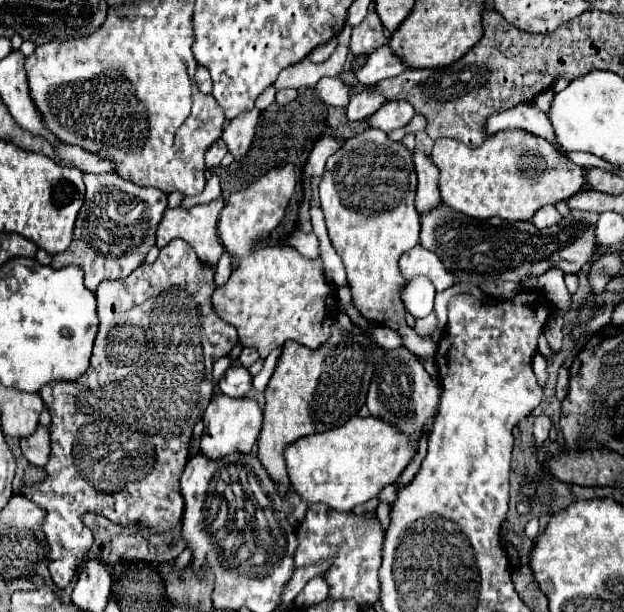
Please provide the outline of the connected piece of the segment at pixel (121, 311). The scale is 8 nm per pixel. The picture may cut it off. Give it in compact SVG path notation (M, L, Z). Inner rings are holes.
M172 240L168 246L164 246L160 250L160 256L154 264L142 264L140 268L136 268L128 278L124 280L114 280L114 282L102 282L102 286L98 286L98 290L94 292L96 296L96 302L98 302L98 318L100 318L100 324L98 324L98 334L96 334L96 340L94 340L94 350L92 350L92 356L90 356L90 368L88 372L82 376L82 378L76 378L74 382L66 382L66 380L58 380L58 382L48 382L40 394L44 394L44 402L50 410L50 416L52 416L52 422L50 422L50 458L48 458L48 464L44 466L46 470L46 478L42 482L36 482L32 486L24 484L20 488L20 494L28 500L32 500L36 506L40 506L46 516L44 516L44 522L40 524L46 540L48 540L48 546L50 546L50 554L48 554L48 570L52 574L52 580L58 588L66 588L72 580L72 576L76 574L76 570L82 566L82 562L86 560L88 552L90 552L90 546L94 542L92 530L80 520L80 516L84 516L86 512L96 512L96 514L102 514L104 518L112 520L114 524L122 524L122 526L128 526L128 524L134 524L134 522L140 522L156 532L168 532L172 530L172 526L176 526L180 520L182 520L182 512L184 512L184 498L182 498L182 492L180 492L180 476L182 476L182 470L188 462L188 444L190 444L190 438L192 438L192 428L198 420L202 420L204 416L204 410L208 406L208 402L212 400L214 396L214 384L212 384L212 364L230 354L230 350L238 344L238 336L236 336L236 330L234 326L226 324L222 318L218 318L218 314L214 312L212 308L212 292L216 290L216 284L214 284L214 268L206 266L204 262L200 262L200 258L194 254L194 250L182 242L182 240Z

